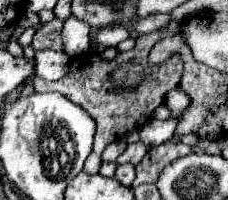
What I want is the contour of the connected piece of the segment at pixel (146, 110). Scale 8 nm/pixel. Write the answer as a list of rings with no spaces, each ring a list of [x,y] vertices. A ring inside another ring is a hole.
[[[172,21],[168,27],[155,30],[149,34],[139,36],[136,39],[135,47],[126,52],[120,52],[115,59],[105,62],[101,56],[97,56],[97,52],[87,52],[85,56],[81,58],[73,58],[71,60],[71,70],[65,78],[57,80],[57,82],[47,82],[47,80],[41,80],[37,76],[31,76],[25,84],[31,84],[35,86],[35,92],[59,92],[63,94],[65,98],[69,98],[71,102],[79,104],[95,122],[97,122],[97,132],[95,132],[95,144],[93,144],[93,152],[89,154],[89,158],[85,160],[83,172],[85,174],[97,174],[99,168],[101,168],[101,152],[111,144],[115,142],[117,138],[123,138],[129,130],[133,128],[139,128],[143,126],[143,122],[147,122],[153,114],[153,110],[163,104],[163,96],[167,90],[173,90],[177,84],[179,84],[179,70],[181,70],[181,62],[177,56],[173,56],[171,60],[167,60],[165,64],[160,66],[151,67],[148,64],[149,52],[153,46],[162,40],[163,38],[171,37],[179,31],[179,22]],[[139,57],[139,61],[144,68],[146,76],[150,76],[150,80],[143,80],[139,82],[135,88],[131,90],[123,90],[119,94],[115,94],[114,84],[110,80],[111,73],[117,68],[117,65],[122,62],[126,62],[130,59]]]

